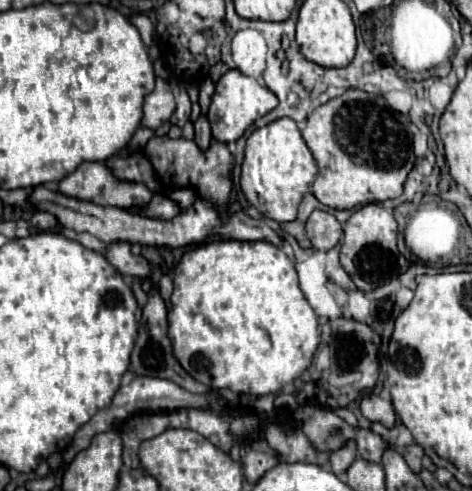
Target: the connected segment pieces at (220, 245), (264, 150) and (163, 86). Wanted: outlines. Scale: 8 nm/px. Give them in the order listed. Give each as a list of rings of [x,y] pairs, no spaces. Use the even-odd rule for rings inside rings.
[[[218,240],[218,242],[204,242],[198,244],[196,248],[188,250],[182,260],[176,264],[174,268],[174,292],[172,292],[172,300],[170,300],[170,314],[168,314],[168,334],[174,346],[174,356],[178,358],[178,362],[182,364],[182,368],[198,382],[206,384],[206,386],[216,386],[216,388],[228,388],[236,394],[254,394],[254,396],[266,396],[266,394],[276,394],[280,392],[282,386],[294,382],[312,362],[314,352],[320,344],[320,332],[318,332],[318,318],[314,314],[314,310],[310,308],[308,300],[304,298],[300,286],[298,286],[298,276],[294,270],[294,262],[280,250],[274,248],[274,244],[270,242],[240,242],[240,240]]]
[[[278,118],[262,128],[256,128],[246,140],[240,186],[246,200],[274,222],[292,222],[302,196],[318,176],[318,164],[308,150],[298,126],[290,118]]]
[[[158,78],[154,92],[150,92],[146,96],[142,124],[146,128],[156,130],[156,128],[162,126],[162,122],[166,122],[172,116],[174,108],[176,108],[176,102],[174,102],[174,96],[172,96],[172,90],[170,90],[168,82]]]

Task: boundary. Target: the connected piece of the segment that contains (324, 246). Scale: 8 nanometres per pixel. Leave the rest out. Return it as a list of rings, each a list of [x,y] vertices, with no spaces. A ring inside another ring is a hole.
[[[314,210],[306,222],[306,238],[316,250],[330,250],[342,238],[342,224],[330,212]]]

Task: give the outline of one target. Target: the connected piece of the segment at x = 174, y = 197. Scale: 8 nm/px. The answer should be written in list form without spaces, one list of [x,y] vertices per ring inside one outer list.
[[[178,188],[178,190],[172,190],[172,192],[168,194],[168,198],[170,198],[172,202],[176,202],[176,206],[180,206],[182,210],[188,210],[188,208],[194,204],[196,194],[194,194],[194,190],[190,190],[190,188]]]

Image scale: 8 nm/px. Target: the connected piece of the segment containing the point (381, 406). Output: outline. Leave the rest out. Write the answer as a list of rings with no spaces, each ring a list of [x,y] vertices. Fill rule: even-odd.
[[[366,394],[362,398],[362,402],[360,402],[360,412],[370,422],[382,422],[388,428],[392,428],[394,422],[396,422],[396,414],[394,414],[392,402],[384,400],[378,394]]]

